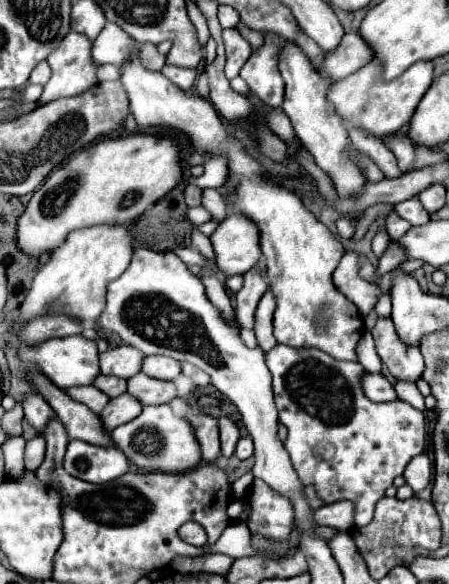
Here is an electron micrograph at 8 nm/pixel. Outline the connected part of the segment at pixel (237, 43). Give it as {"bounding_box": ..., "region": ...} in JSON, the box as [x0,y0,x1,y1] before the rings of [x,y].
{"bounding_box":[222,29,252,79],"region":[[[226,29],[222,33],[222,37],[224,37],[224,47],[226,47],[226,69],[224,69],[224,73],[228,79],[234,79],[240,73],[242,65],[252,55],[252,47],[238,33],[238,29]]]}

